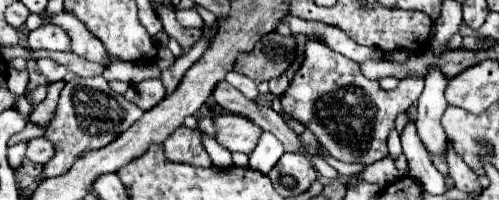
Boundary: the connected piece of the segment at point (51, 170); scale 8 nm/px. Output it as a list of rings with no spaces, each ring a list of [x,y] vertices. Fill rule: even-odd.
[[[103,76],[69,80],[61,90],[57,110],[45,130],[45,138],[53,142],[55,154],[49,160],[49,164],[43,166],[43,176],[51,178],[67,172],[73,160],[81,152],[107,146],[117,136],[121,136],[129,126],[133,126],[141,116],[143,116],[143,110],[137,108],[133,102],[127,102],[123,94],[113,92]]]

